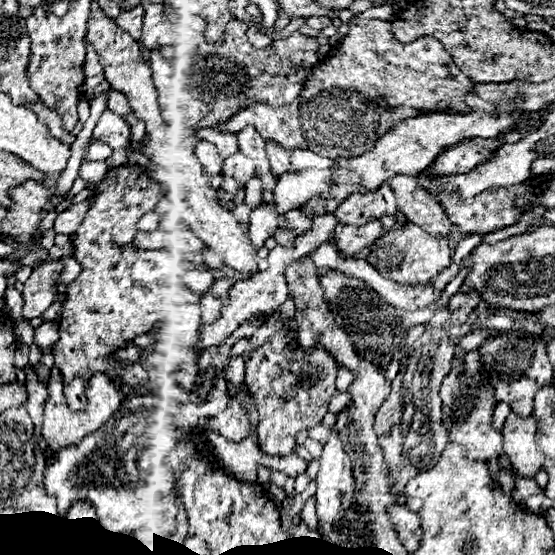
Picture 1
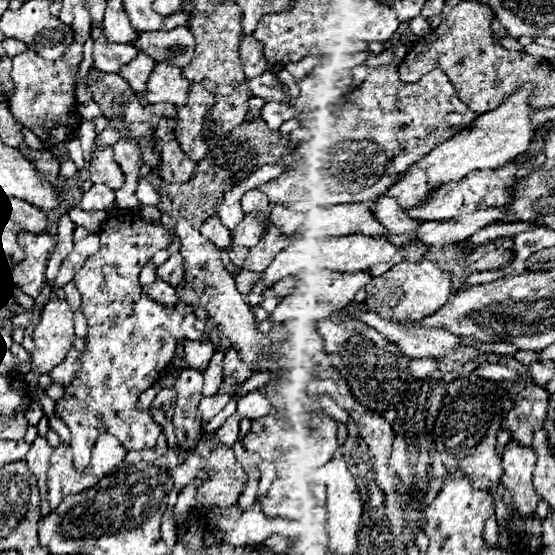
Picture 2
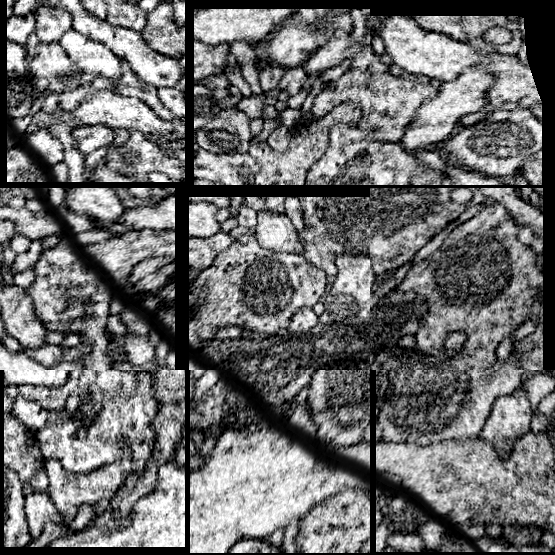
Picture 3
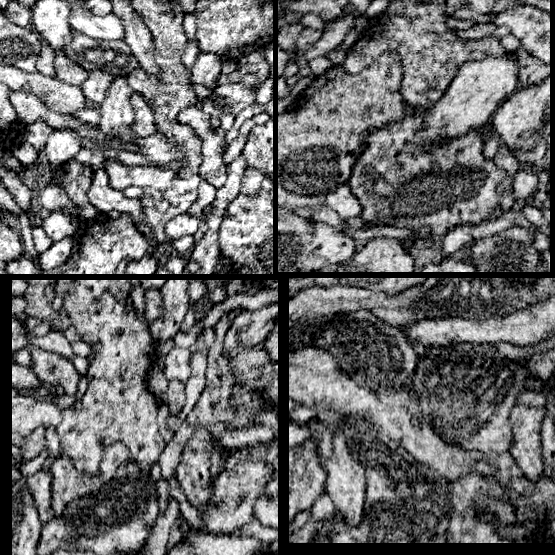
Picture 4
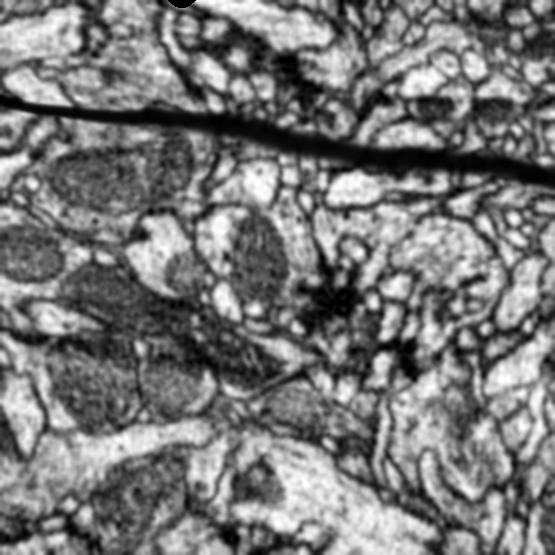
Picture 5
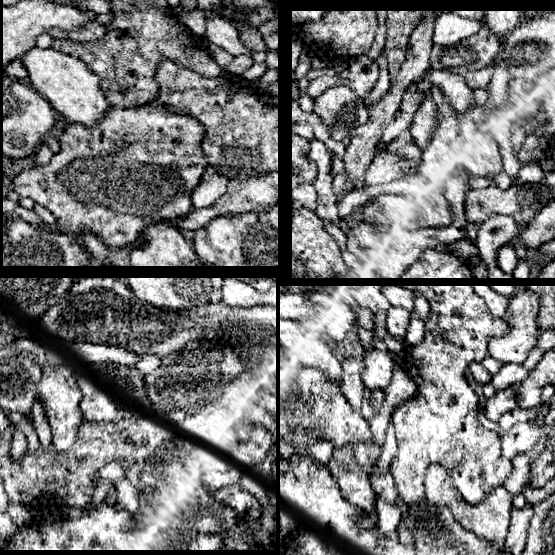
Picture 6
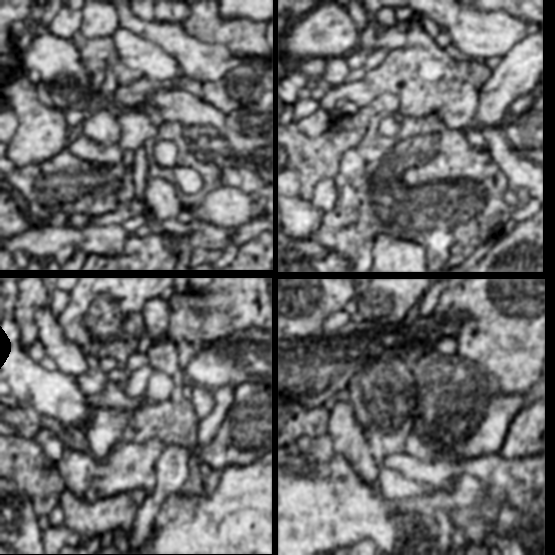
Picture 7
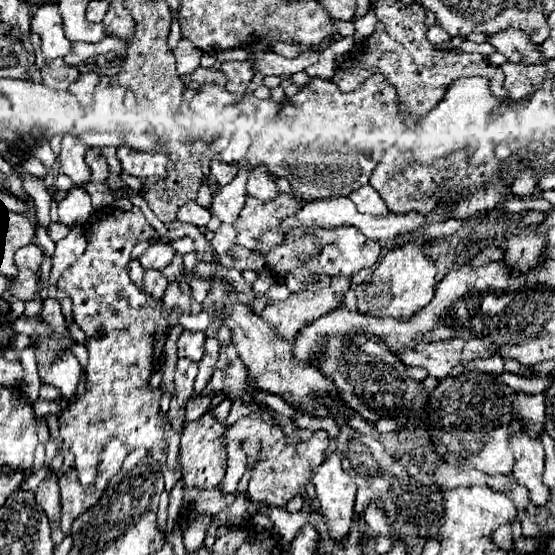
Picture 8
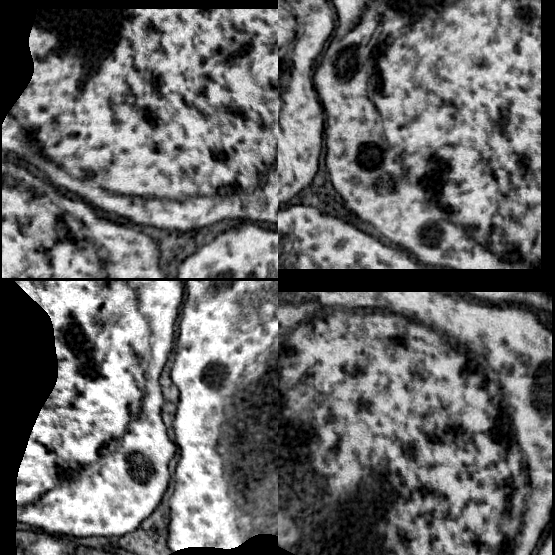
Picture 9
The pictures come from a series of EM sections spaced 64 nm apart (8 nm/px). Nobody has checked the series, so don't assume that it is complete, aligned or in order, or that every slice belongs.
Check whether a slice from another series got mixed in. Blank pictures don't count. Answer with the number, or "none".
9

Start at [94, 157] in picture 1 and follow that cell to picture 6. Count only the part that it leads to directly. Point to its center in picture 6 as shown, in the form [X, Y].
[506, 257]

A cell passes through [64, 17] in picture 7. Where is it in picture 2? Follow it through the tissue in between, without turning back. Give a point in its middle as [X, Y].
[116, 29]

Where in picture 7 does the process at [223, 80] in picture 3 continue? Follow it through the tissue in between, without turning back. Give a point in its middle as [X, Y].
[204, 62]

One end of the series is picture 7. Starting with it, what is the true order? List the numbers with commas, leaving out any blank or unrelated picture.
7, 3, 5, 6, 4, 8, 2, 1

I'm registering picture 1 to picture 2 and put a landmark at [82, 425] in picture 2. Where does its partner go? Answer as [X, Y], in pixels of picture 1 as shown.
[73, 368]

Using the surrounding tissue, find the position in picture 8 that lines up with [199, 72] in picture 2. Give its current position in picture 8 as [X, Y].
[135, 74]

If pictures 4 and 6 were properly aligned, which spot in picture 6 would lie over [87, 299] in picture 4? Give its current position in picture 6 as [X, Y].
[479, 323]

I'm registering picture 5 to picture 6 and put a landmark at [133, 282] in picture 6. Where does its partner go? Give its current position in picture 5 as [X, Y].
[131, 268]

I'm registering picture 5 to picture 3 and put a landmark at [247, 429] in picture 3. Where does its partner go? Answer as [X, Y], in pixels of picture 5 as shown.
[300, 448]

